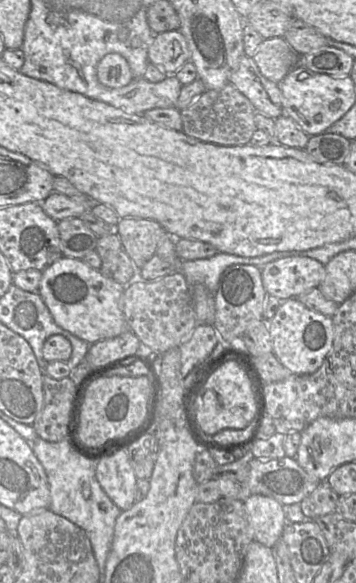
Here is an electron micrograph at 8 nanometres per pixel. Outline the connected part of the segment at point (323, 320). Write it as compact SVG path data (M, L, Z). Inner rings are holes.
M289 298L282 302L267 324L272 341L272 353L292 374L312 374L327 359L334 339L332 317L310 310L297 298Z

